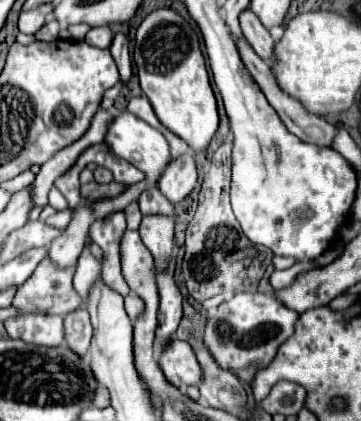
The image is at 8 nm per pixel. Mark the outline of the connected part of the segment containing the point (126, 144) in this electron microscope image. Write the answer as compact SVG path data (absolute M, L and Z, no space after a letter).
M122 112L120 116L116 116L110 124L110 130L106 134L106 144L112 148L114 154L122 156L124 160L128 160L130 164L134 164L138 170L142 170L146 174L146 182L148 184L156 184L160 174L164 172L168 160L170 160L170 146L166 142L166 138L156 130L152 128L150 124L146 124L144 120L128 114L128 112Z

